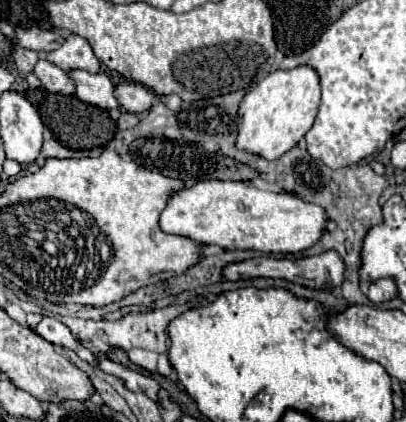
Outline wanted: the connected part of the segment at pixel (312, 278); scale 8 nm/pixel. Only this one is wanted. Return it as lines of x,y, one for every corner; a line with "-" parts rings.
327,250
323,254
317,256
305,256
305,258
253,258
253,260
243,260
243,262
233,262
227,264
223,268
223,278
225,280
241,280
241,278
257,278
257,276
265,276
265,278
285,278
289,282
313,288
313,290
331,290
333,286
341,286
343,284
343,258
335,252
335,250

